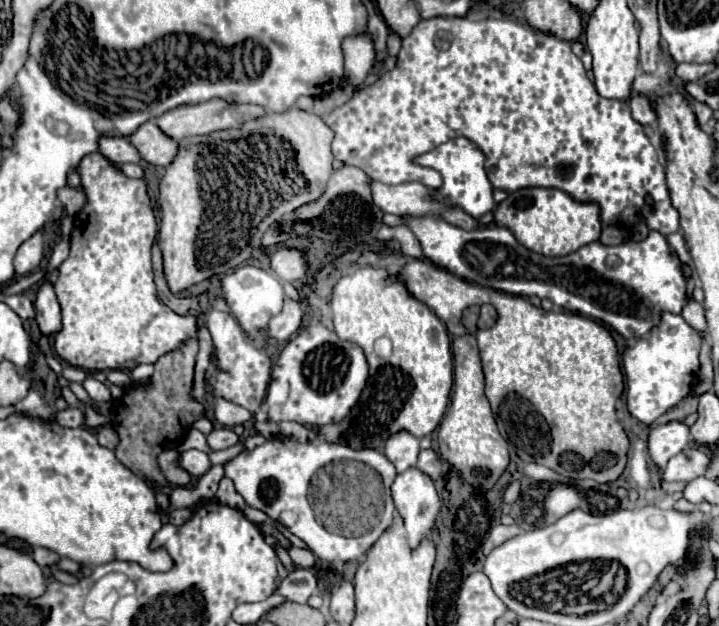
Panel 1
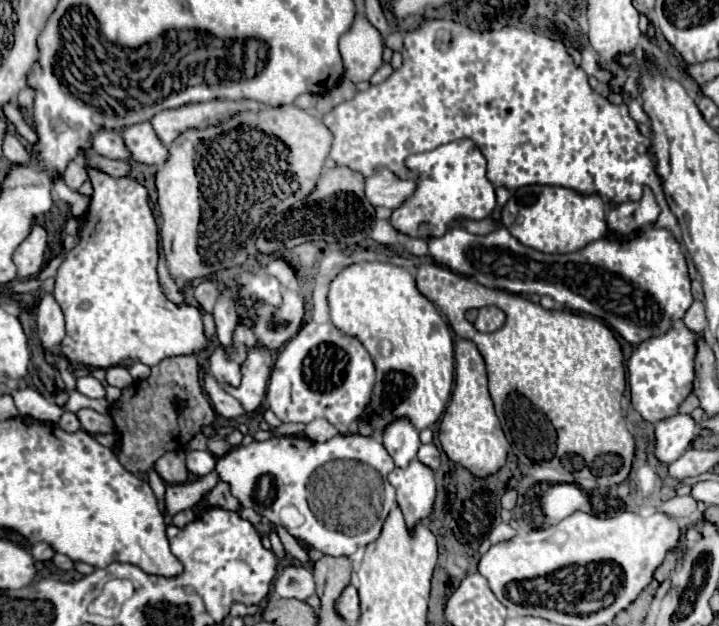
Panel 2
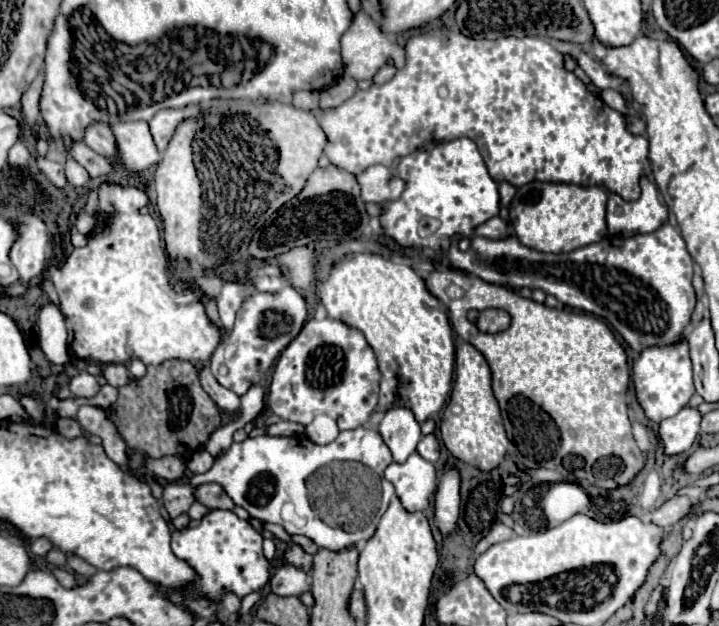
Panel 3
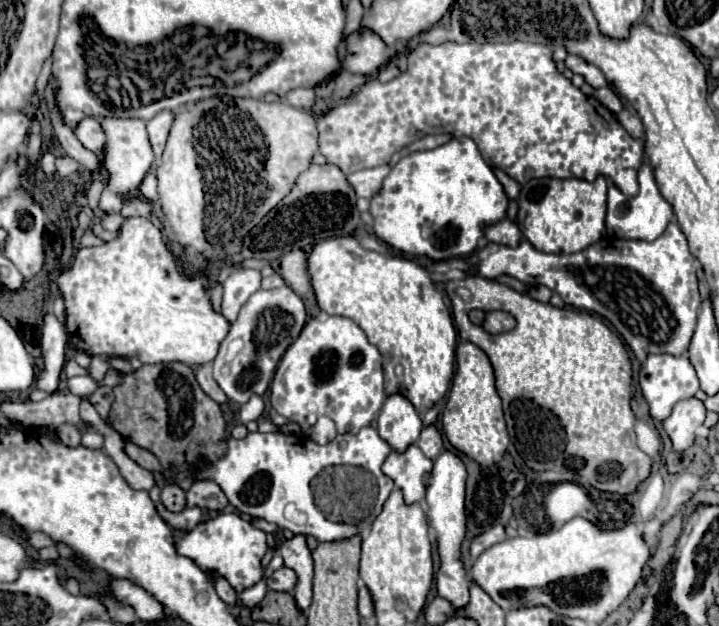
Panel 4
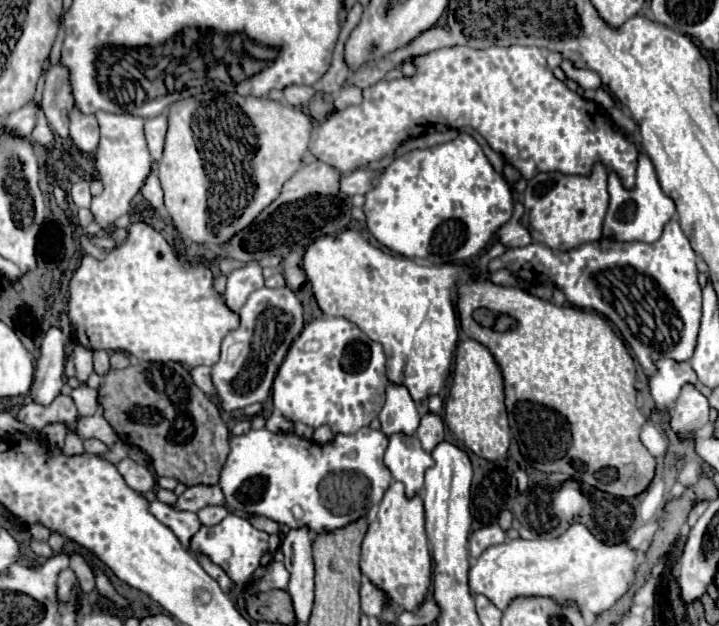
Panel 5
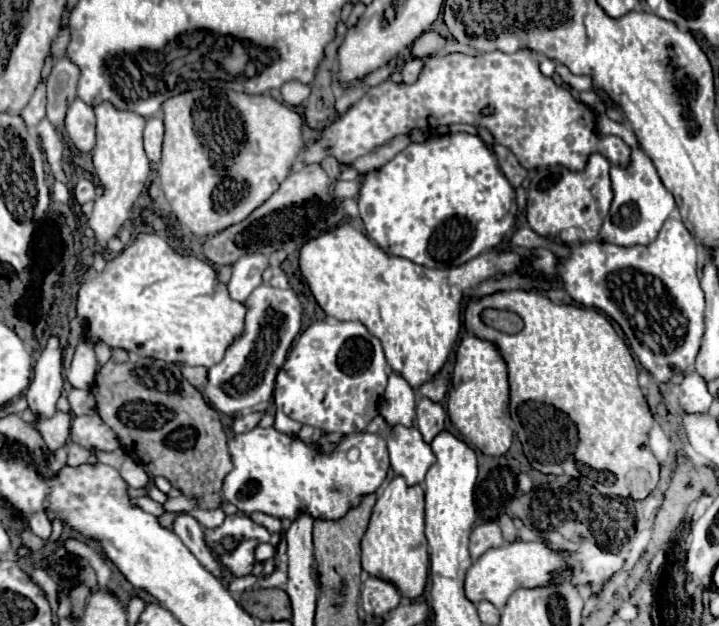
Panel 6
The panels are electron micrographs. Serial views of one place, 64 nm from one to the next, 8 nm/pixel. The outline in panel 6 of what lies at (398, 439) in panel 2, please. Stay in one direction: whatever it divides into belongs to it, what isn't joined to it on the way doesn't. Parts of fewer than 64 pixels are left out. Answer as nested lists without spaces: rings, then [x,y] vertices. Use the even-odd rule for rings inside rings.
[[[390,372],[388,376],[384,402],[386,404],[380,410],[380,414],[388,420],[390,426],[396,426],[396,424],[412,426],[414,408],[416,408],[416,392],[408,384],[408,380],[404,380],[404,376],[400,376],[398,372]]]

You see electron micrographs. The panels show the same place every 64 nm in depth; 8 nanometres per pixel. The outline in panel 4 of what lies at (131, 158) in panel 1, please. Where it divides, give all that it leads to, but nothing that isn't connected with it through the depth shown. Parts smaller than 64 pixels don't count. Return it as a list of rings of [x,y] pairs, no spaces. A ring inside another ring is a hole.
[[[84,118],[84,120],[80,120],[80,124],[74,126],[74,134],[76,134],[76,138],[80,140],[80,144],[84,148],[88,148],[88,150],[92,150],[96,154],[102,152],[106,136],[104,136],[102,126],[100,126],[100,122],[96,118]]]

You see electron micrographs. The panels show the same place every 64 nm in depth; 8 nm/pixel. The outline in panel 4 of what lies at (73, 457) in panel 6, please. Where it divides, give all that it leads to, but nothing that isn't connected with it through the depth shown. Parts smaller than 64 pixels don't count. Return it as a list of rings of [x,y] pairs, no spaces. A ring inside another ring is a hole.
[[[62,424],[62,426],[60,426],[56,432],[58,432],[60,440],[62,440],[66,446],[70,446],[70,448],[76,448],[76,446],[80,446],[82,432],[80,432],[76,426],[72,426],[72,424]]]

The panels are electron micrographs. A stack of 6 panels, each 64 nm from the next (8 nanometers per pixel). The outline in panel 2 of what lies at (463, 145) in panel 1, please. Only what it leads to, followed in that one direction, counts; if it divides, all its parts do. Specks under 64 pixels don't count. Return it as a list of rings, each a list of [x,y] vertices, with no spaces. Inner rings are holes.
[[[460,138],[458,142],[412,154],[406,158],[406,166],[416,174],[416,190],[392,210],[390,224],[400,234],[428,242],[430,238],[444,236],[458,224],[458,220],[482,220],[496,208],[494,184],[486,176],[486,160],[470,138]]]

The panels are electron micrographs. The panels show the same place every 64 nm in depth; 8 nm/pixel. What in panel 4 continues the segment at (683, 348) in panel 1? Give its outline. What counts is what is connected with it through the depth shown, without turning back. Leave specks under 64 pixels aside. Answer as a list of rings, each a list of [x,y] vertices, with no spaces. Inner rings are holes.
[[[648,356],[640,370],[640,386],[644,392],[644,398],[650,404],[650,414],[656,420],[666,420],[674,408],[674,404],[682,398],[690,398],[700,390],[700,382],[696,380],[696,372],[688,360],[688,356]]]

